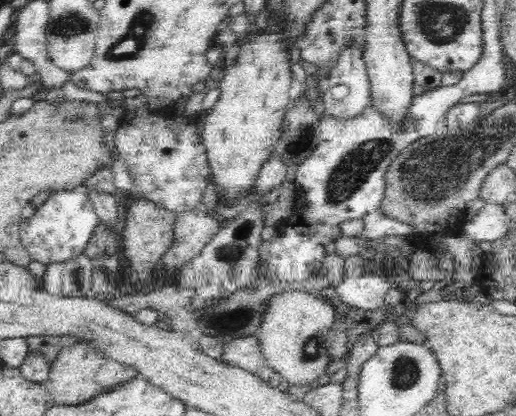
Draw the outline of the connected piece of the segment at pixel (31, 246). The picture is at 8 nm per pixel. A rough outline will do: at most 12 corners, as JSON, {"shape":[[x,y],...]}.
{"shape":[[81,189],[55,191],[20,226],[44,265],[85,255],[98,214]]}

